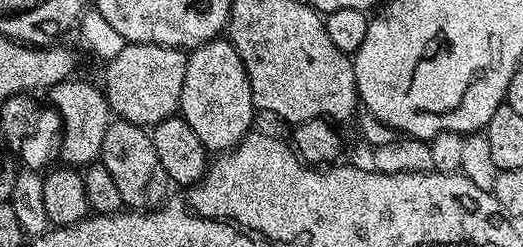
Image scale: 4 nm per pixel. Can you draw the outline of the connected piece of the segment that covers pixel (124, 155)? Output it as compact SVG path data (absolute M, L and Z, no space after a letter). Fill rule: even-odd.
M126 120L111 121L104 134L100 162L111 171L125 207L147 211L159 207L165 201L170 181L163 166L160 165L160 158L156 155L156 148L152 144L147 129L140 128Z

